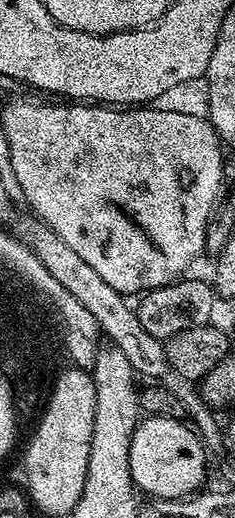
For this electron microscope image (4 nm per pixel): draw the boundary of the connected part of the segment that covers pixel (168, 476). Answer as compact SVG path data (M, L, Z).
M146 417L139 420L130 443L130 470L135 486L143 494L151 493L154 499L176 499L197 493L203 488L202 480L206 477L206 459L208 453L199 440L198 433L185 420L177 421L167 417Z

